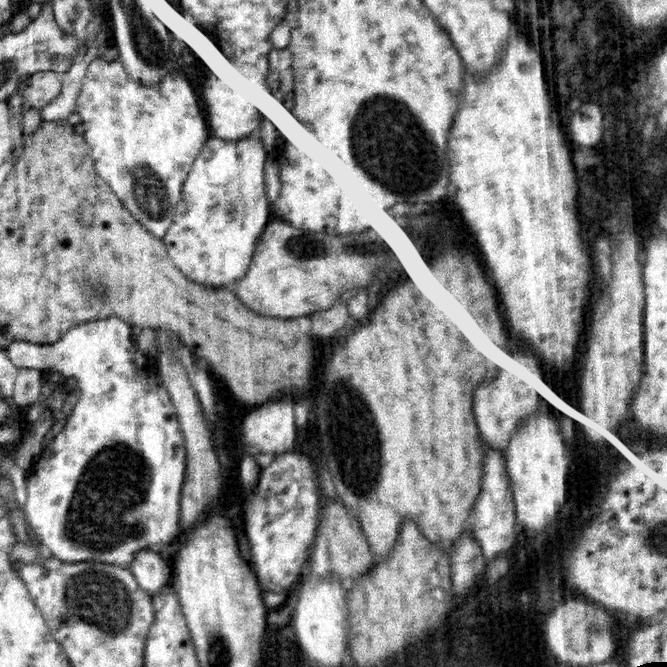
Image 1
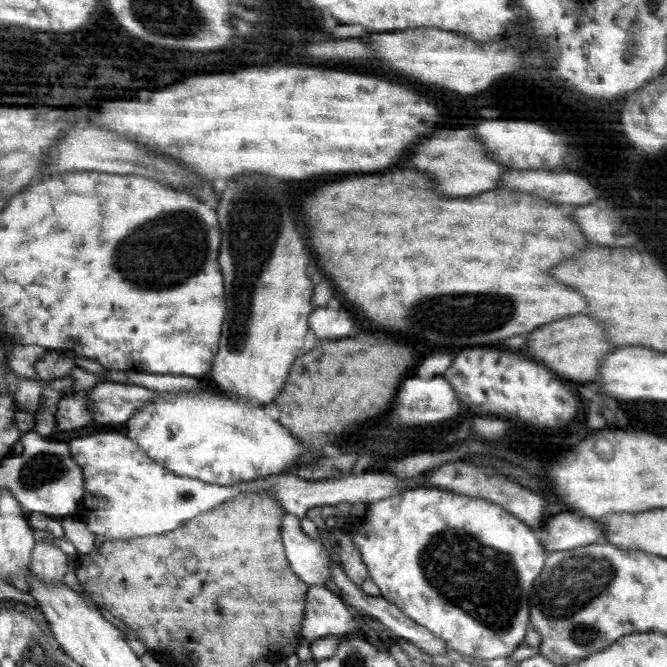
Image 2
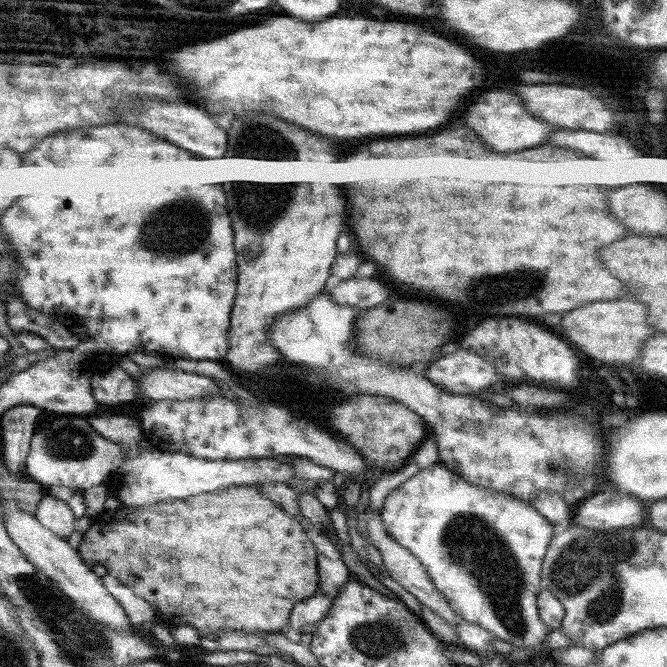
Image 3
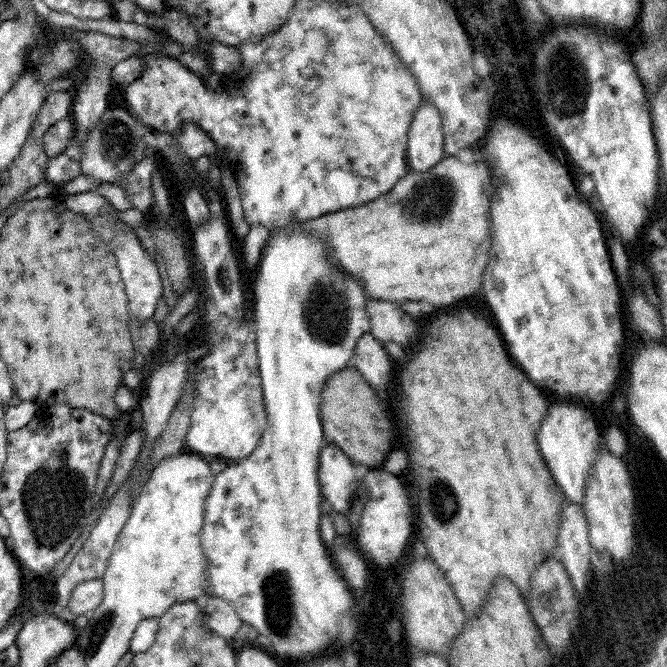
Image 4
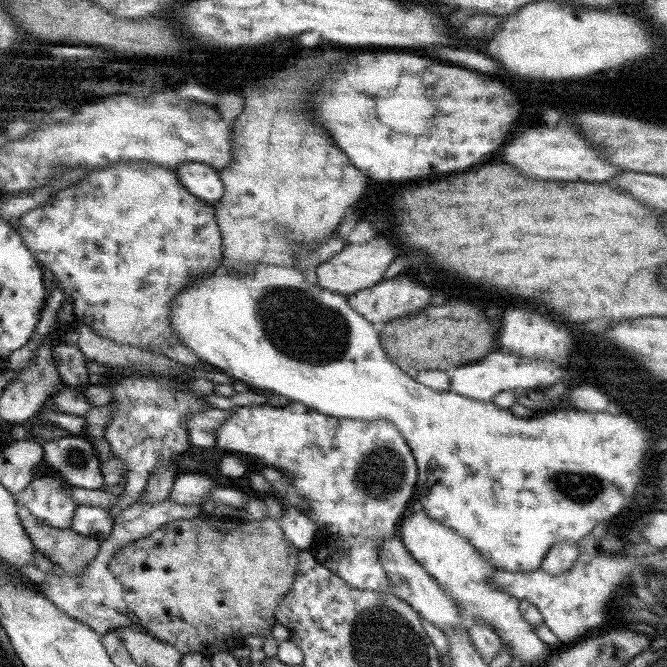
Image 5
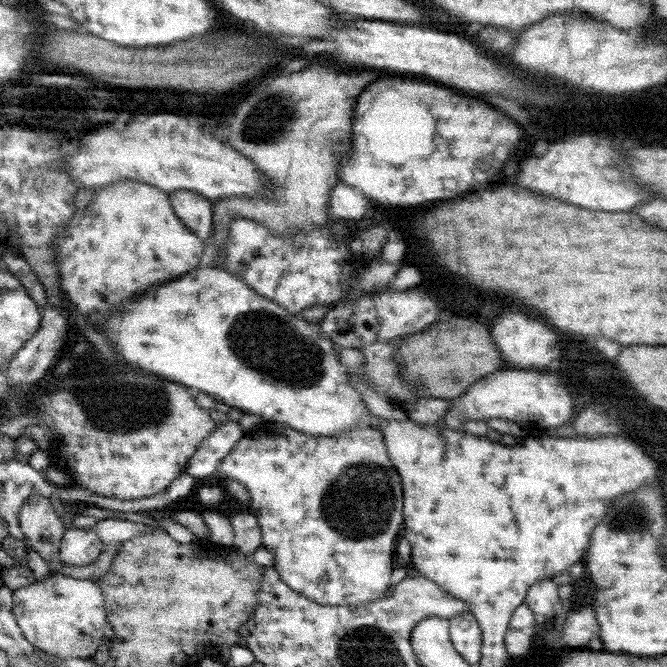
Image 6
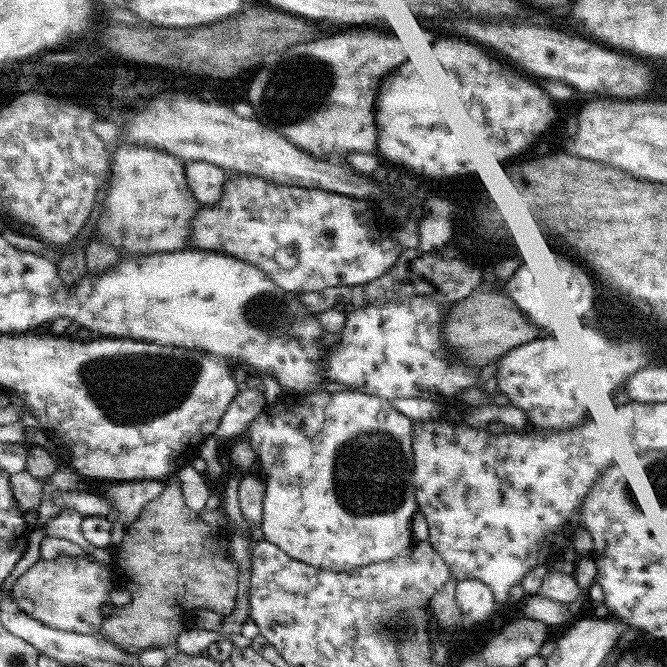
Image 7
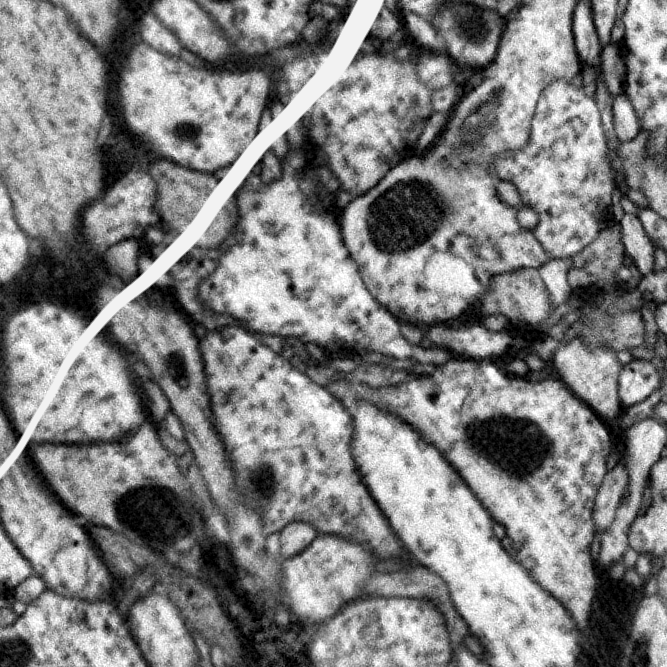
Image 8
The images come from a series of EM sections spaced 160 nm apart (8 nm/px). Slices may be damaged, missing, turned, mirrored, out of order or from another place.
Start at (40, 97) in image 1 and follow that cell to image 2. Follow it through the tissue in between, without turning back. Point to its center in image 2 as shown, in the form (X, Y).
(49, 564)

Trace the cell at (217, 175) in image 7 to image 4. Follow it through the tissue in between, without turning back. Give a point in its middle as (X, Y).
(425, 146)

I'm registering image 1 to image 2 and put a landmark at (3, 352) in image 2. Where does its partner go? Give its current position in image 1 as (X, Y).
(280, 3)

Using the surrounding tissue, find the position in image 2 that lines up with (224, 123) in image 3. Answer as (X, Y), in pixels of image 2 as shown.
(212, 164)

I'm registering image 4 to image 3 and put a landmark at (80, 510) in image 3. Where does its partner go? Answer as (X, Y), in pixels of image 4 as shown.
(49, 165)

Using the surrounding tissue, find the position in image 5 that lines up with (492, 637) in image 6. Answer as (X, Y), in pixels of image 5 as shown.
(509, 610)

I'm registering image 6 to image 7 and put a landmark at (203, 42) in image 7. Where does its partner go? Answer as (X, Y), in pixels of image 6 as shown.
(190, 66)

